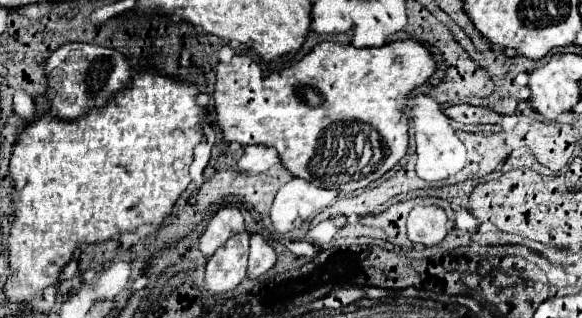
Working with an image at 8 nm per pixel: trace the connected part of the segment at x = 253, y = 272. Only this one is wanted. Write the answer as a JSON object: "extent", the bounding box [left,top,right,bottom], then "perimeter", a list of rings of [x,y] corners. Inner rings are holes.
{"extent":[247,235,275,279],"perimeter":[[[253,235],[251,237],[251,249],[249,249],[249,267],[247,267],[247,277],[257,279],[265,275],[273,265],[275,265],[275,251],[273,247],[261,237]]]}

